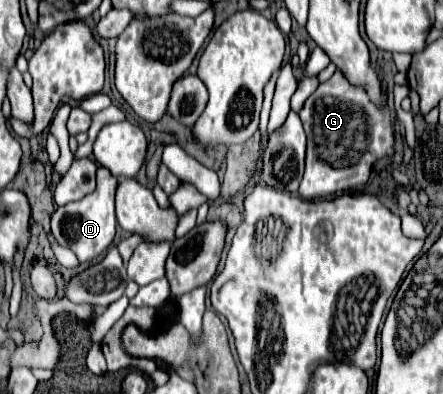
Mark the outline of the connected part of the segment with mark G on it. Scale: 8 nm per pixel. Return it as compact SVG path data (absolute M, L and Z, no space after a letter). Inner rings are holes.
M340 71L306 99L300 119L308 135L306 167L300 183L304 199L326 197L364 185L378 159L394 157L394 121L388 103L376 105L362 87L352 87Z

